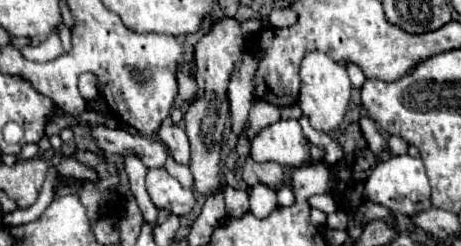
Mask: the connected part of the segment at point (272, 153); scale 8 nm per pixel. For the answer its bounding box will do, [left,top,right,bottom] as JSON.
[250,119,308,167]

